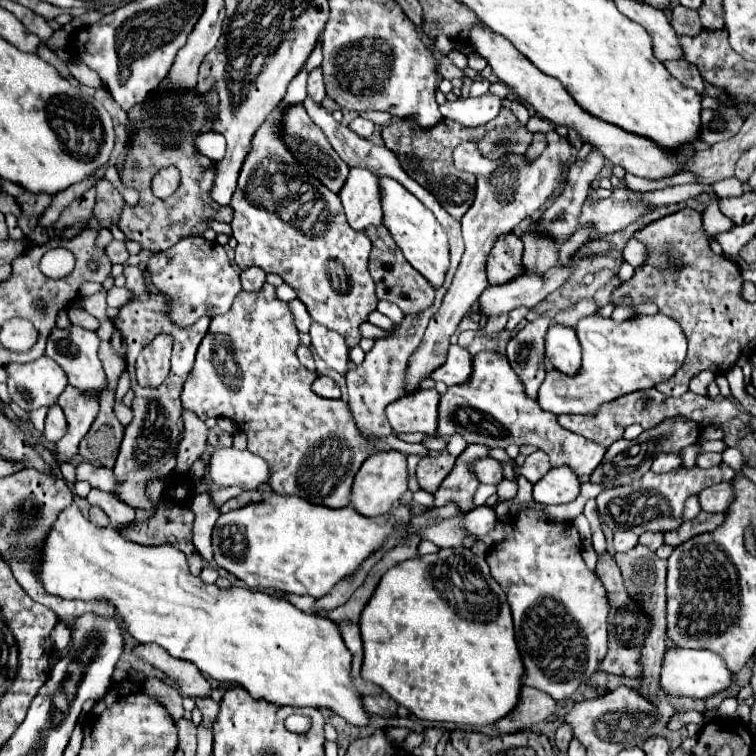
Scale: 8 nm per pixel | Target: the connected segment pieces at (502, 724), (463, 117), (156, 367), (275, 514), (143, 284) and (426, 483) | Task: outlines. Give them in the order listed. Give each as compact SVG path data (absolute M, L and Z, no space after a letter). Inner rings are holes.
M523 687L519 693L519 701L515 709L497 721L497 727L501 733L513 733L523 727L531 727L535 723L541 723L549 719L557 709L557 701L549 697L547 693L533 689L533 687Z
M485 93L477 99L455 99L445 101L441 105L441 115L447 119L457 121L463 127L479 127L489 123L501 109L501 101L497 95Z
M161 333L143 349L143 355L137 357L137 375L143 387L157 387L165 381L172 347L173 337Z
M273 493L269 499L259 503L249 503L241 509L223 513L217 519L217 525L213 529L213 553L219 567L233 573L237 579L245 581L251 589L275 589L283 593L293 595L311 595L311 597L323 597L331 591L331 587L341 581L345 575L353 573L363 559L367 559L391 533L395 525L405 525L411 517L411 509L405 505L399 505L393 509L393 513L381 521L381 519L367 519L361 513L357 513L353 507L343 509L327 509L323 505L315 505L309 501L303 501L303 497L285 497Z
M127 265L125 271L123 271L123 275L127 277L125 287L131 291L131 301L137 299L137 297L141 297L143 293L149 293L149 285L147 285L147 281L145 281L145 273L143 273L139 267Z
M441 451L439 457L423 457L417 465L417 481L421 485L423 491L435 493L441 485L441 481L449 475L449 471L453 469L455 457L449 455L447 451Z

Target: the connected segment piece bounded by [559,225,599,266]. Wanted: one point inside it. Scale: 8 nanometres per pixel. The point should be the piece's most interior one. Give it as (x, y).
(567, 249)

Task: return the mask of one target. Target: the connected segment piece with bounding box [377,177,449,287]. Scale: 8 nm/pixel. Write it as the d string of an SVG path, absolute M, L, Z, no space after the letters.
M377 177L379 179L379 193L381 193L381 209L383 209L383 225L389 229L391 237L395 239L397 247L403 251L405 259L435 287L443 283L445 271L449 267L449 247L447 247L447 235L435 215L417 201L415 195L407 193L403 185L397 181L391 181L389 177Z

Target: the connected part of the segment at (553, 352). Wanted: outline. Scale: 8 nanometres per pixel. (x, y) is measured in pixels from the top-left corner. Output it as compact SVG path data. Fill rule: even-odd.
M551 325L545 337L545 357L551 365L567 375L575 375L581 367L581 345L573 327Z

